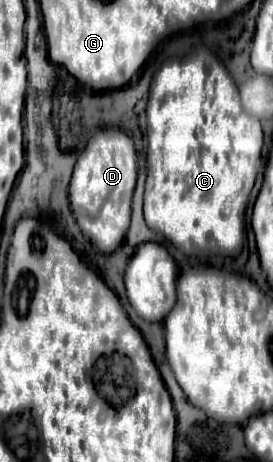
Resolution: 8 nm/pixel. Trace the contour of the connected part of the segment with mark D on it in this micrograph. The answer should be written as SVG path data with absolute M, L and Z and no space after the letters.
M100 129L76 161L70 181L70 207L80 231L102 251L114 253L130 227L132 193L136 187L136 149L122 129Z

